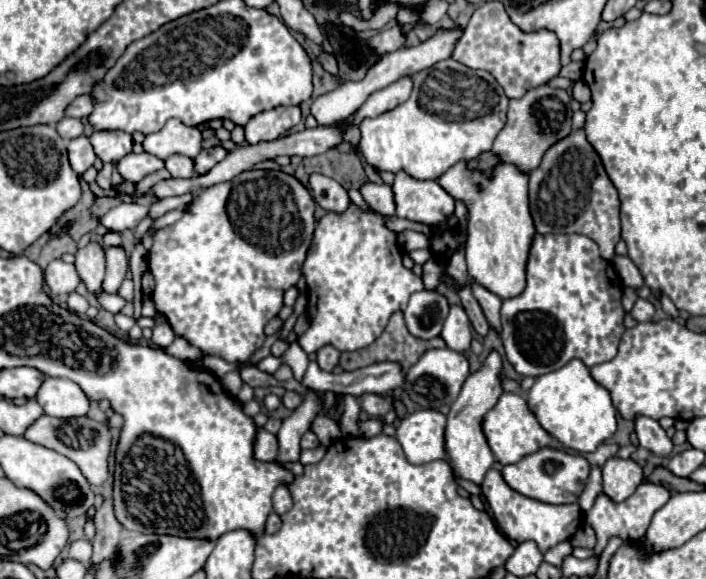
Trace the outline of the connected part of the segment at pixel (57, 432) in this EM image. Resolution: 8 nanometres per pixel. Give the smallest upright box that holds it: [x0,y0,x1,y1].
[26,414,112,486]

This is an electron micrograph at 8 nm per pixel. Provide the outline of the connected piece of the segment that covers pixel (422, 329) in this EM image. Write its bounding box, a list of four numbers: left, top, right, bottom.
[404,290,448,340]

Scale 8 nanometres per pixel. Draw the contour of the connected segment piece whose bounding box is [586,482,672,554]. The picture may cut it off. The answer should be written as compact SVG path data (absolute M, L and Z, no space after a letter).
M642 482L636 492L632 496L628 496L626 500L622 502L614 502L614 500L608 500L608 496L602 492L596 496L590 512L586 514L586 522L594 528L596 532L596 546L594 546L594 554L600 554L604 550L604 546L608 544L608 538L610 536L620 536L624 540L638 540L646 534L648 526L650 526L650 520L654 516L656 510L660 510L668 500L670 500L672 492L662 486L662 484L652 484L652 482Z

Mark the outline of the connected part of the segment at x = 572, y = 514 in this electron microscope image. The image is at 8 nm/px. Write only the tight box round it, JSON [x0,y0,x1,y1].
[482,468,584,554]

